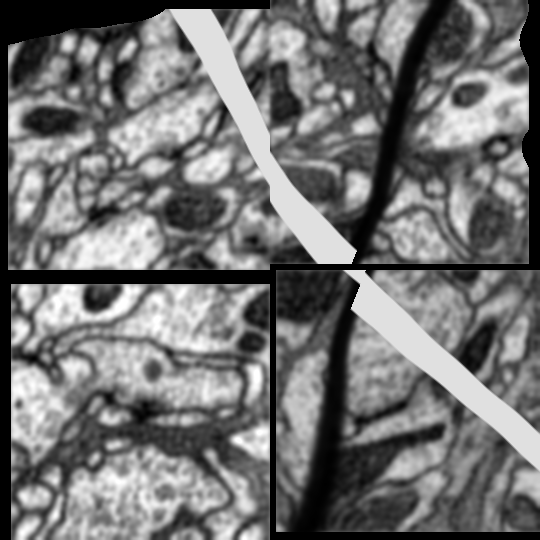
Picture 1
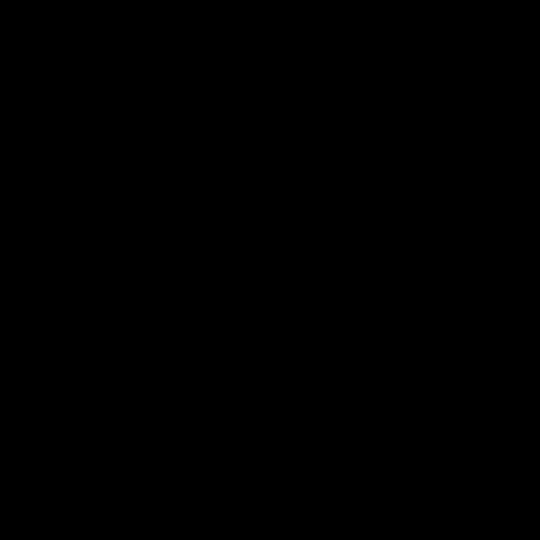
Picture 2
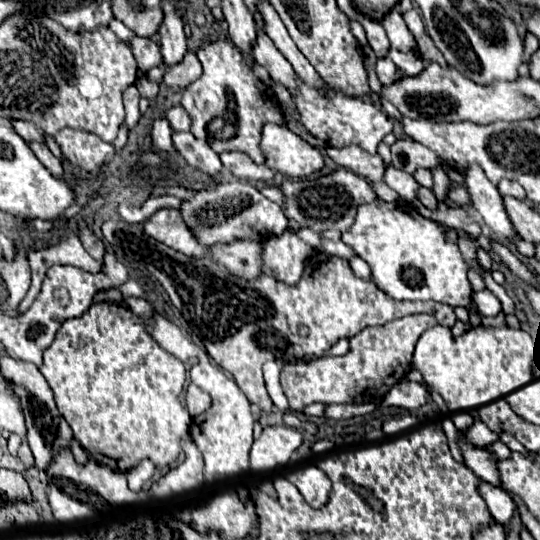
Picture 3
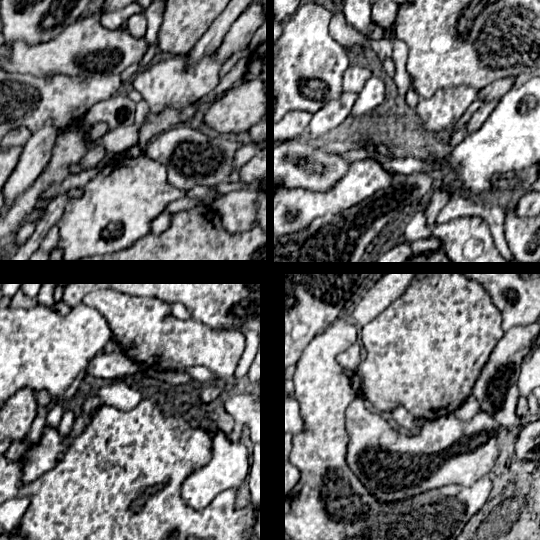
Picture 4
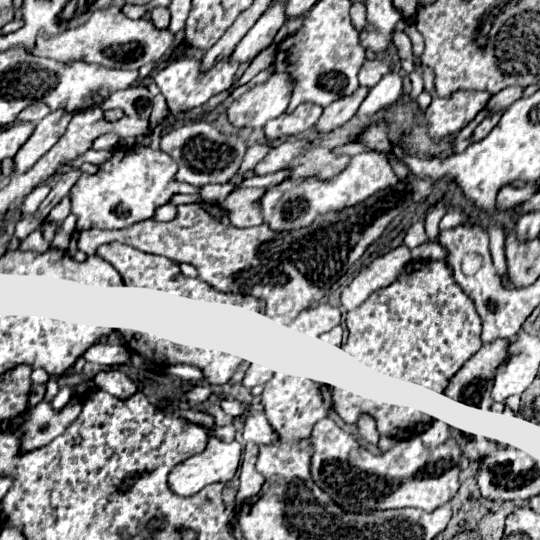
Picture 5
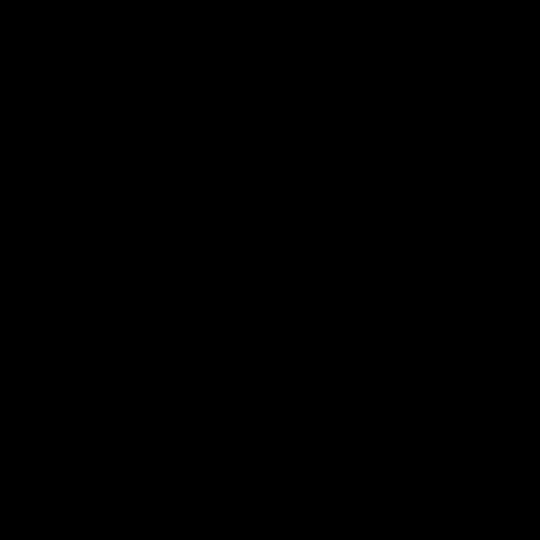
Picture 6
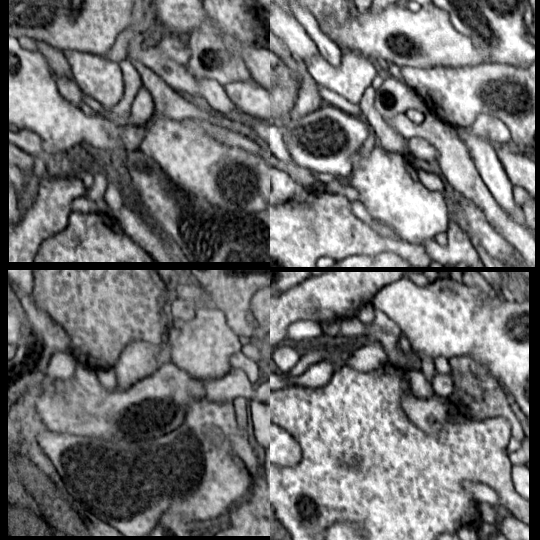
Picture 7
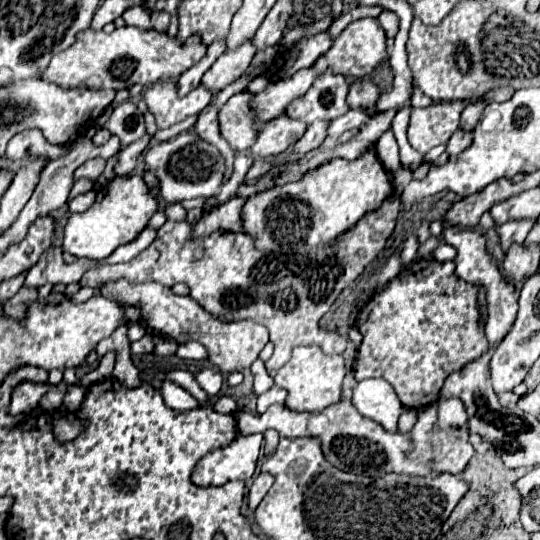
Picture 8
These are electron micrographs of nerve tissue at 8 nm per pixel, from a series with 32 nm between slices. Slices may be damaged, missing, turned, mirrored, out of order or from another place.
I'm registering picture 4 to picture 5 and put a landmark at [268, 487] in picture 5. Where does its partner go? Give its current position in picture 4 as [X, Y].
[303, 481]

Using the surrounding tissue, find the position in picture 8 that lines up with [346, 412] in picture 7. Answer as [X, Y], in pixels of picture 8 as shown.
[146, 432]

